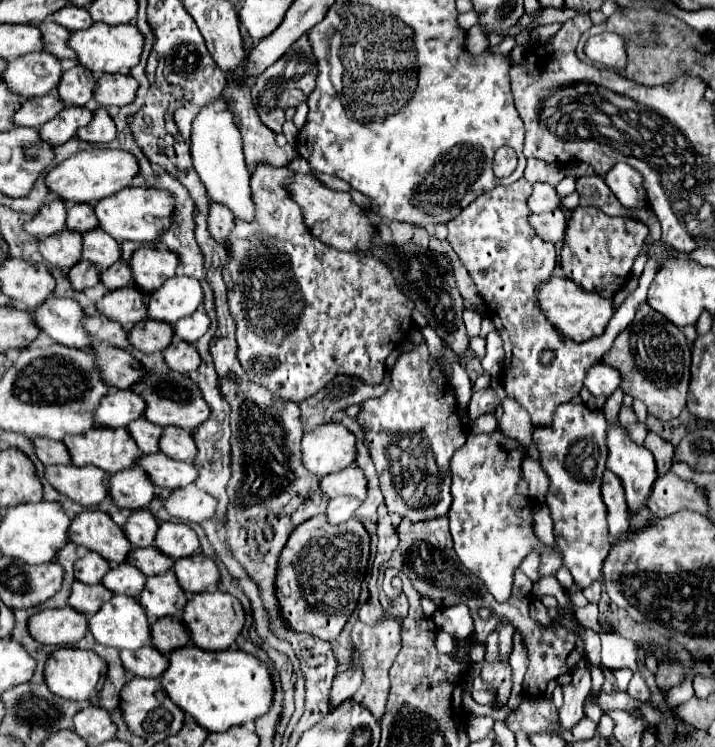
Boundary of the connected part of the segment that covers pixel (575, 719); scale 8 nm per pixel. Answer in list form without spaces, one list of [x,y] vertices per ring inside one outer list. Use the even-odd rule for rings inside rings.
[[[582,659],[572,671],[572,682],[562,687],[563,706],[559,710],[559,722],[566,730],[572,729],[584,716],[583,704],[590,693],[592,663]]]

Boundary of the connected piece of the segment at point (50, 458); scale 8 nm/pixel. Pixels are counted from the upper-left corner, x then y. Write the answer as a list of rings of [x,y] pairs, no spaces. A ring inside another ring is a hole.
[[[38,437],[38,439],[32,439],[32,445],[34,445],[34,453],[44,465],[70,465],[68,449],[64,447],[62,441],[50,441],[50,439]]]

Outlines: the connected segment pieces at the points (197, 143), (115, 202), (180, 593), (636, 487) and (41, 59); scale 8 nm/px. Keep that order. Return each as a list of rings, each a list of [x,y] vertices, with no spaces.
[[[222,93],[210,103],[206,103],[194,117],[190,141],[192,163],[204,187],[208,189],[208,197],[216,199],[218,203],[224,203],[234,213],[234,217],[252,221],[254,207],[250,199],[250,173],[242,155],[242,137],[228,107],[228,99]]]
[[[126,187],[116,195],[104,197],[96,201],[94,213],[98,217],[98,227],[112,235],[118,243],[130,239],[138,243],[148,243],[158,239],[168,231],[172,221],[172,195],[164,195],[162,191],[152,191],[148,187]]]
[[[174,571],[154,575],[146,579],[146,587],[138,597],[138,603],[144,607],[146,615],[154,621],[166,615],[178,617],[186,605],[186,593],[178,585]]]
[[[608,423],[608,429],[606,429],[606,445],[608,445],[608,461],[606,461],[606,469],[610,469],[612,473],[616,473],[622,483],[624,483],[624,489],[626,489],[626,503],[630,507],[632,513],[640,513],[644,509],[644,503],[646,503],[646,497],[648,497],[648,489],[652,487],[652,483],[656,481],[658,473],[656,473],[656,465],[654,465],[654,459],[652,459],[652,453],[642,447],[642,445],[636,445],[626,427],[622,423],[616,423],[616,425],[610,425]]]
[[[34,51],[12,59],[2,73],[2,81],[12,93],[22,99],[32,99],[52,93],[60,75],[60,61],[54,55],[48,55],[48,51]]]

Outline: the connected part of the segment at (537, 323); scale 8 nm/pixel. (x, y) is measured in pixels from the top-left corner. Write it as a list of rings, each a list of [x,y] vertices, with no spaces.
[[[518,179],[508,187],[496,187],[480,195],[468,209],[460,211],[458,217],[448,221],[448,243],[458,253],[460,261],[468,269],[480,297],[484,297],[492,323],[504,341],[504,363],[502,363],[502,385],[508,397],[516,399],[532,419],[532,425],[548,425],[556,405],[570,401],[582,389],[584,371],[598,363],[612,347],[616,335],[634,319],[636,307],[646,301],[650,285],[640,283],[634,293],[614,313],[602,335],[584,343],[564,339],[548,327],[540,307],[536,307],[536,287],[552,275],[556,269],[554,243],[536,239],[532,227],[528,227],[528,195],[532,185],[526,179]]]

